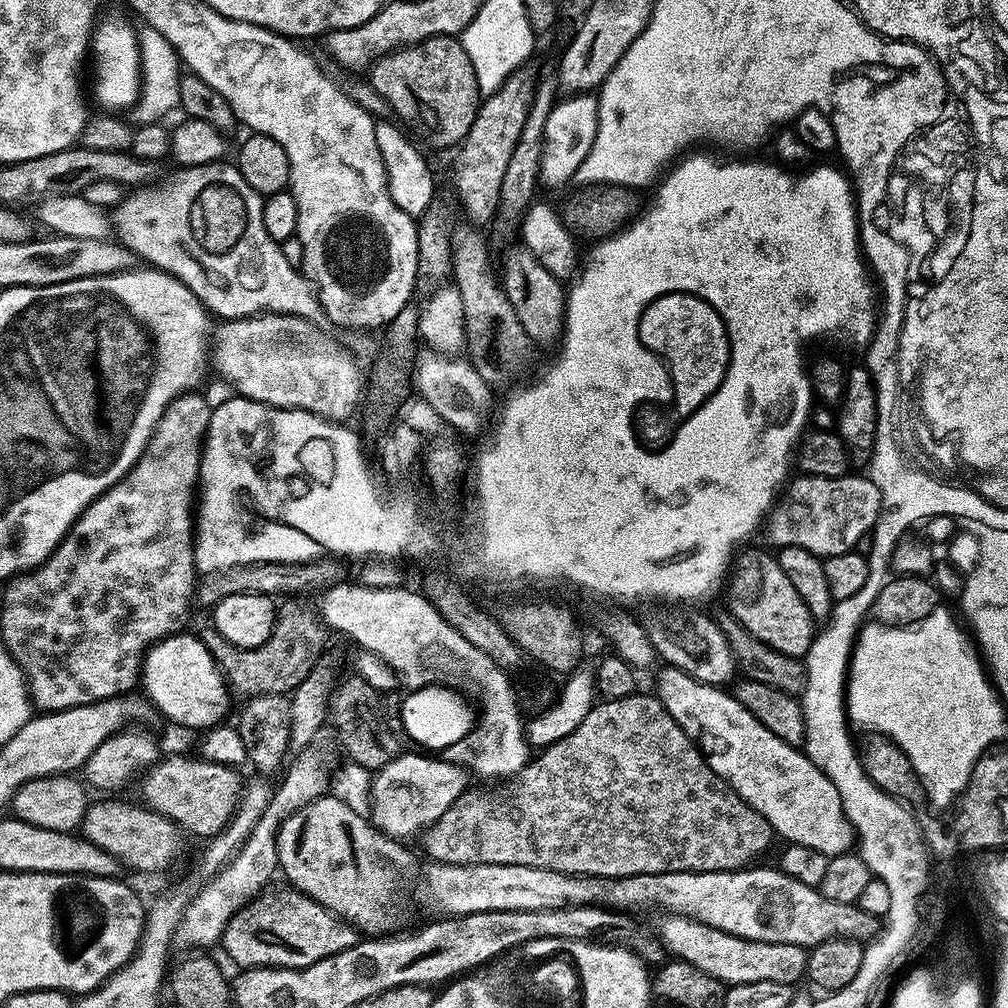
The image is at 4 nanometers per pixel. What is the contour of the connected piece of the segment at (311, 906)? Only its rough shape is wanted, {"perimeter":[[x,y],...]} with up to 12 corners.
{"perimeter":[[295,890],[225,927],[237,969],[309,968],[361,933]]}

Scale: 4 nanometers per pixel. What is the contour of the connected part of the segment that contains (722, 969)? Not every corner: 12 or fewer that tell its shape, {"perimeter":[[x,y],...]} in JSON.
{"perimeter":[[663,917],[677,961],[725,986],[796,985],[809,953]]}

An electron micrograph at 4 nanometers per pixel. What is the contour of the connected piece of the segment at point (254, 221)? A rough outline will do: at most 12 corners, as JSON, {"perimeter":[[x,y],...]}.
{"perimeter":[[235,163],[125,195],[114,232],[221,321],[319,321]]}

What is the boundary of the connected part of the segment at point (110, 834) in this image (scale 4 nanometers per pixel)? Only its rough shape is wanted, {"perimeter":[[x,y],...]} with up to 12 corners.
{"perimeter":[[120,800],[93,803],[83,839],[125,869],[160,872],[180,852],[177,825]]}

